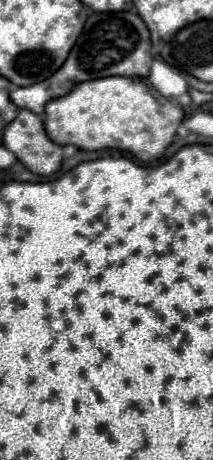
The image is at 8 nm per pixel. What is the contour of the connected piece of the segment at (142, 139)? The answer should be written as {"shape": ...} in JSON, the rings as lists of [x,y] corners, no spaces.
{"shape":[[[109,76],[77,84],[67,96],[51,100],[45,106],[45,132],[61,146],[71,144],[87,152],[117,148],[131,152],[141,162],[153,162],[173,142],[183,116],[183,108],[155,92],[153,86],[149,88],[141,78]]]}

